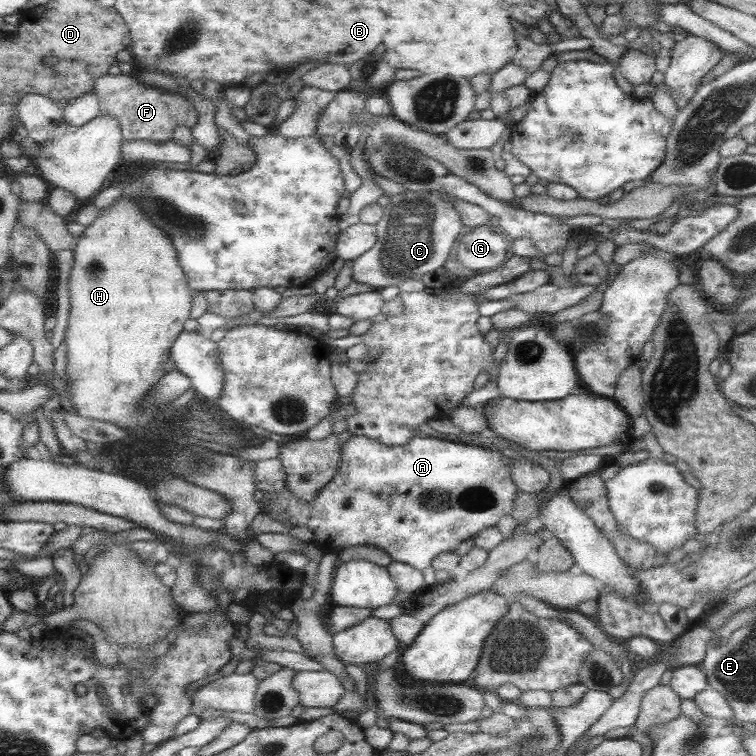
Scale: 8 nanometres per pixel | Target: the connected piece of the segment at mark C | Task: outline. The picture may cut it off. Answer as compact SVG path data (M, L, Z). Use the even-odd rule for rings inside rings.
M407 191L389 196L389 202L382 207L382 217L374 224L376 242L367 252L356 256L351 264L351 278L355 282L367 284L372 290L380 290L386 286L396 286L402 280L418 278L426 272L439 268L447 258L450 249L462 233L463 224L452 202L455 200L446 192Z

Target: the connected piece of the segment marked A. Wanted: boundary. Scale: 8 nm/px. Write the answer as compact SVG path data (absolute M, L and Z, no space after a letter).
M416 435L411 437L411 439L403 446L385 446L383 444L377 443L377 441L371 441L364 436L350 436L347 442L343 444L340 448L340 461L338 462L338 468L336 469L335 475L331 478L331 481L327 482L323 489L313 497L312 500L300 500L297 497L293 497L291 493L289 493L289 489L287 489L287 485L285 489L281 491L281 493L275 493L275 495L257 495L257 499L259 498L259 512L265 513L265 515L269 516L271 519L275 520L276 522L281 522L282 524L289 524L290 527L293 526L304 526L309 530L312 530L313 537L311 540L311 544L317 547L320 551L323 551L323 554L327 554L328 552L331 553L339 553L344 547L349 548L350 546L361 546L361 544L369 544L369 546L375 546L375 548L381 548L383 552L386 552L390 556L391 561L397 561L401 564L406 564L411 566L411 568L415 568L417 570L425 570L425 568L429 568L429 564L431 564L431 560L437 556L437 554L441 554L441 552L453 552L456 546L459 546L463 540L467 540L467 538L471 538L475 536L475 534L481 532L481 530L486 528L495 527L497 525L497 521L504 516L511 515L513 512L513 500L515 499L515 493L517 492L517 488L515 488L515 484L511 482L511 476L509 476L509 467L511 467L511 459L506 458L499 454L499 452L495 452L495 450L488 450L482 447L477 447L477 445L467 445L464 443L457 443L453 441L447 441L443 439L437 439L437 437L427 437L423 435Z

